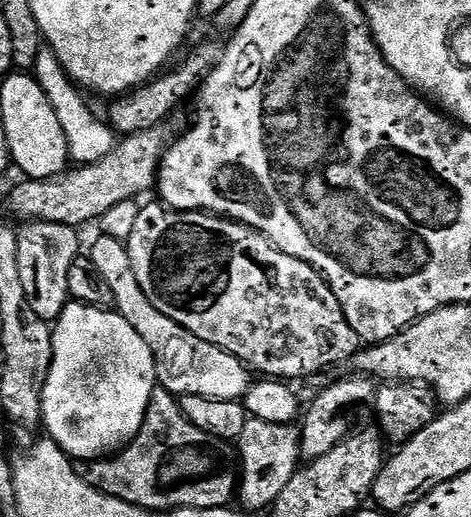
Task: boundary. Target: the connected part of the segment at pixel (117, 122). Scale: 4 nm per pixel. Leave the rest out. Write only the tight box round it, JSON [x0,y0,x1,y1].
[105,40,224,137]

